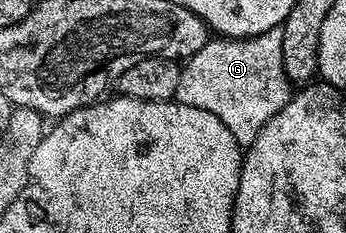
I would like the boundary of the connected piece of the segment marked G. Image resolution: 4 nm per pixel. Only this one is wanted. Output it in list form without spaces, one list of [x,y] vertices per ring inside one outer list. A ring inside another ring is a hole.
[[[277,29],[261,35],[249,35],[247,39],[209,38],[202,49],[187,56],[186,62],[181,66],[175,98],[191,107],[214,113],[214,117],[218,117],[222,125],[230,129],[235,139],[244,145],[251,144],[265,123],[273,119],[288,104],[290,98],[290,84],[282,65],[282,37],[283,30]]]

